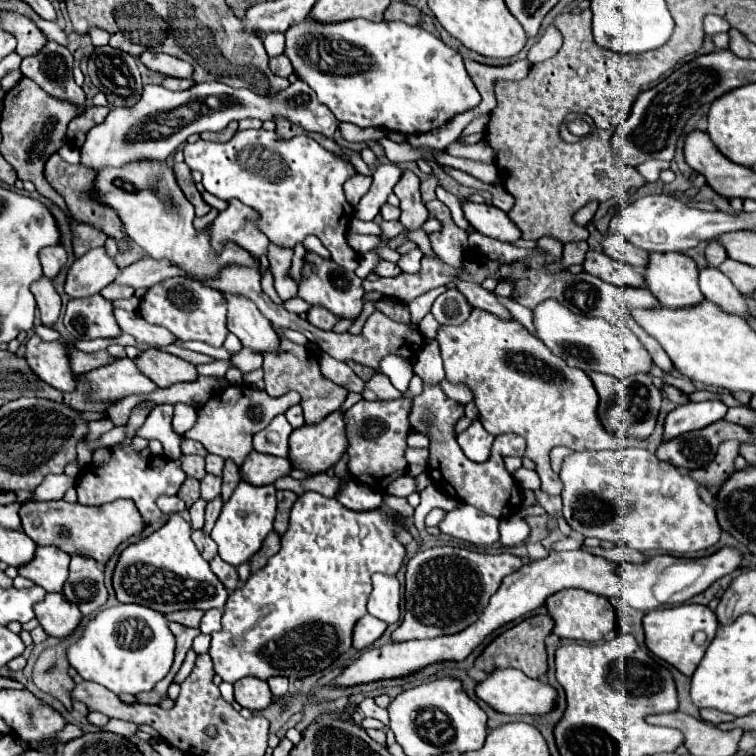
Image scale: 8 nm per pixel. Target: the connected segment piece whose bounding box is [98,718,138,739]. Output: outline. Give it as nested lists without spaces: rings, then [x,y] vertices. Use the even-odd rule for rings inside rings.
[[[111,718],[106,726],[98,728],[100,731],[106,730],[123,735],[125,738],[134,737],[134,732],[137,731],[137,724],[124,721],[121,719]]]

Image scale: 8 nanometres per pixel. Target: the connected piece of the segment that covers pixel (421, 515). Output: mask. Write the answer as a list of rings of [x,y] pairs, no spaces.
[[[429,484],[423,492],[421,492],[421,504],[415,508],[413,514],[413,524],[419,530],[419,534],[425,530],[425,516],[433,510],[433,508],[443,508],[443,510],[453,510],[457,506],[457,500],[453,500],[447,492],[443,492],[441,488],[437,488],[435,484]]]

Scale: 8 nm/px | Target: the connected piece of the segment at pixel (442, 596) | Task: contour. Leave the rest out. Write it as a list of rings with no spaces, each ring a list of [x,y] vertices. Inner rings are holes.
[[[435,546],[417,552],[407,564],[405,584],[405,614],[399,628],[391,634],[393,642],[407,642],[415,638],[435,638],[443,634],[457,634],[479,618],[485,602],[497,592],[503,578],[523,566],[521,558],[513,554],[477,554],[457,546]]]

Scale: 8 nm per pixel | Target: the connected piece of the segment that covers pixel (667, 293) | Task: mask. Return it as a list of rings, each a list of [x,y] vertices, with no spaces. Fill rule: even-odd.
[[[649,252],[645,266],[645,288],[667,308],[689,308],[703,300],[693,258],[681,252]]]

